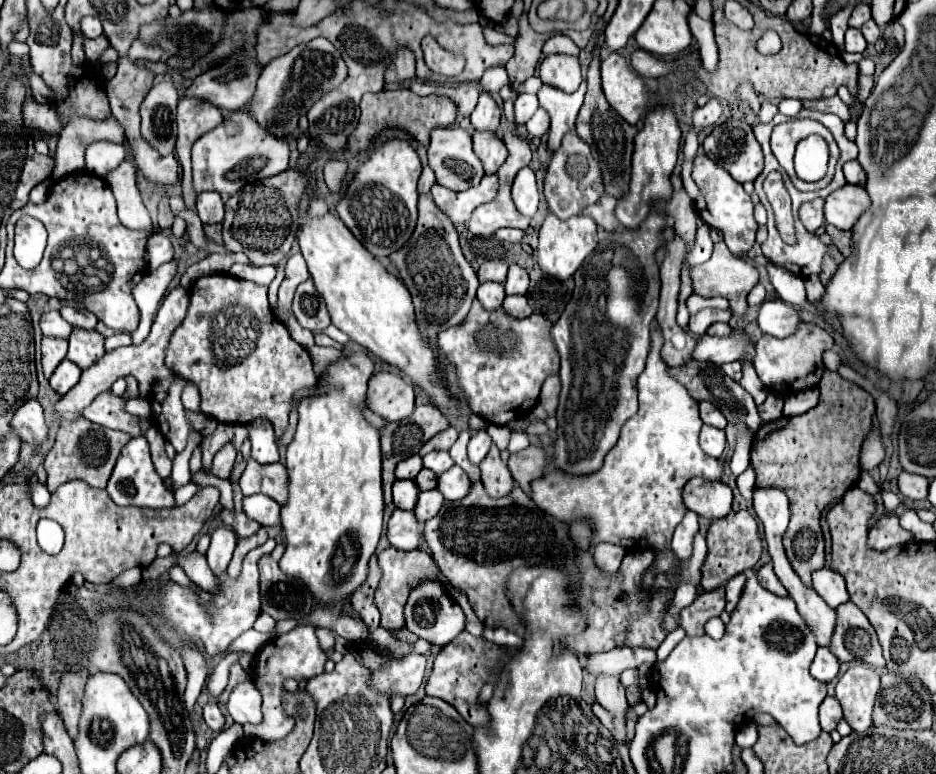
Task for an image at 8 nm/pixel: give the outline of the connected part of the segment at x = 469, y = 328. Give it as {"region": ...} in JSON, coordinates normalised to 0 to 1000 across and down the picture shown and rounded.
{"region":[[[506,388],[500,411],[494,419],[468,432],[468,455],[485,473],[500,527],[515,537],[519,548],[538,550],[560,540],[573,525],[579,494],[598,475],[588,424],[590,416],[577,406],[551,413],[536,398],[521,403]]]}

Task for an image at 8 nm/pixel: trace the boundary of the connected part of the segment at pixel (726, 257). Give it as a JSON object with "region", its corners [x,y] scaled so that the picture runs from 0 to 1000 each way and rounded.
{"region":[[[765,313],[759,336],[752,339],[752,341],[746,341],[746,344],[739,344],[739,346],[737,346],[737,359],[739,359],[741,380],[750,380],[752,385],[771,382],[771,385],[776,385],[776,388],[780,390],[782,406],[793,408],[793,406],[797,403],[797,398],[799,398],[797,382],[799,382],[799,377],[808,370],[810,351],[808,351],[808,346],[806,346],[801,339],[791,336],[791,333],[784,333],[774,313]]]}

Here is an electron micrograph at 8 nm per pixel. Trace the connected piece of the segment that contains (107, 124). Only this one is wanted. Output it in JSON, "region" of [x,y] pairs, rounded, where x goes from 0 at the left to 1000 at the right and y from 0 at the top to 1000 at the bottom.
{"region":[[[88,150],[75,155],[75,160],[64,171],[64,181],[58,199],[58,222],[56,230],[64,233],[64,227],[73,227],[89,218],[92,189],[100,181],[130,183],[132,168],[124,158],[124,152],[100,158]]]}

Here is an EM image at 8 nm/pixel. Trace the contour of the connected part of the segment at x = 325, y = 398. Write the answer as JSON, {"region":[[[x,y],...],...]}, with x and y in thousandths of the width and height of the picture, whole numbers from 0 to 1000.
{"region":[[[387,455],[355,470],[353,499],[340,499],[338,514],[321,519],[318,553],[306,584],[308,649],[299,664],[306,713],[299,734],[323,749],[338,778],[348,786],[372,775],[391,752],[393,724],[408,690],[406,561],[385,532],[397,481],[400,470]]]}

